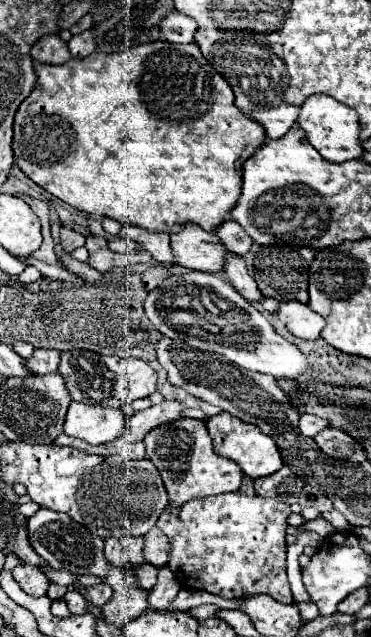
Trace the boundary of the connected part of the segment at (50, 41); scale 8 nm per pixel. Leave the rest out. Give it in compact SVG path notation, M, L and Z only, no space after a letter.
M56 34L44 36L42 40L38 40L32 46L30 56L32 56L32 60L36 60L40 64L52 64L52 66L60 66L72 58L68 44L62 38L58 38Z

